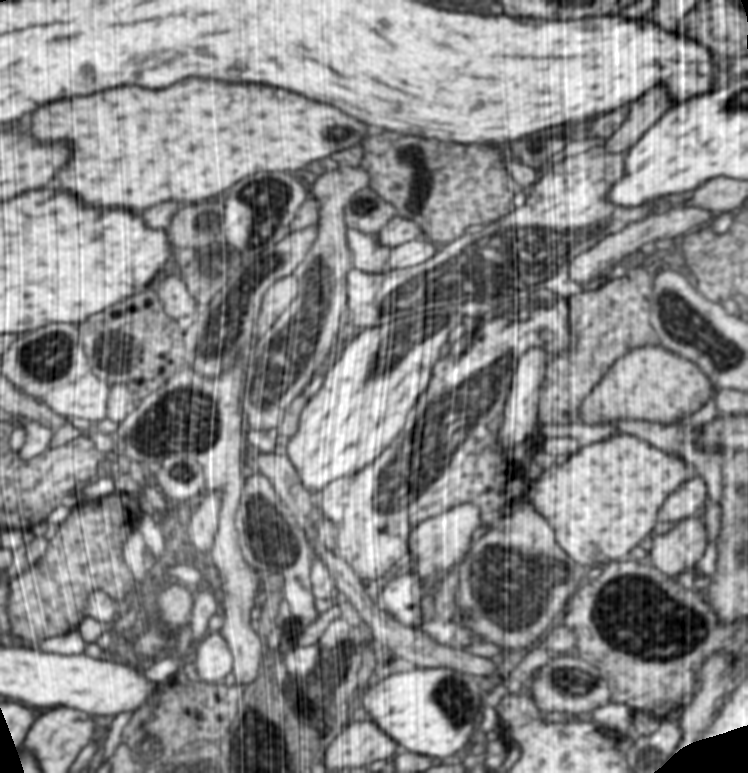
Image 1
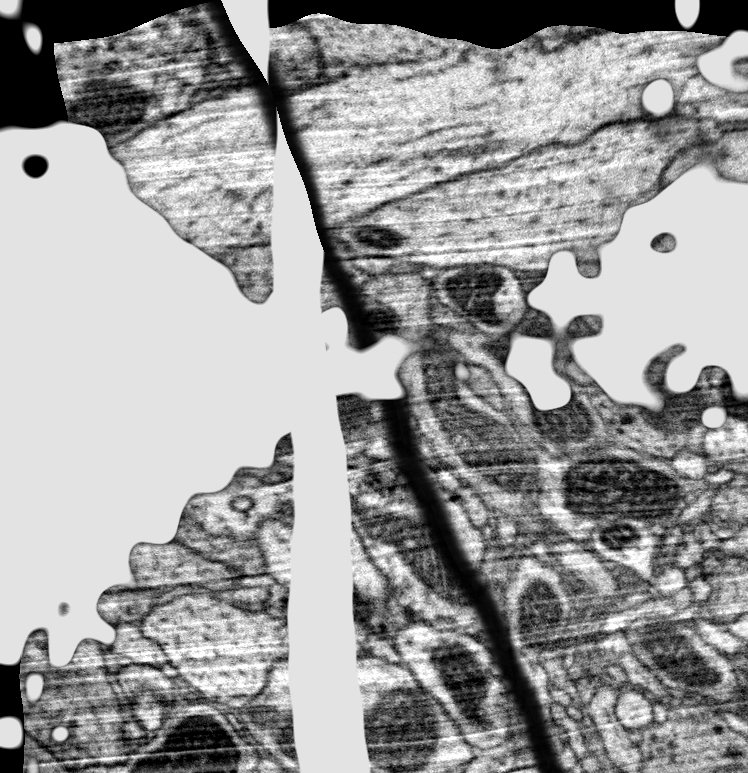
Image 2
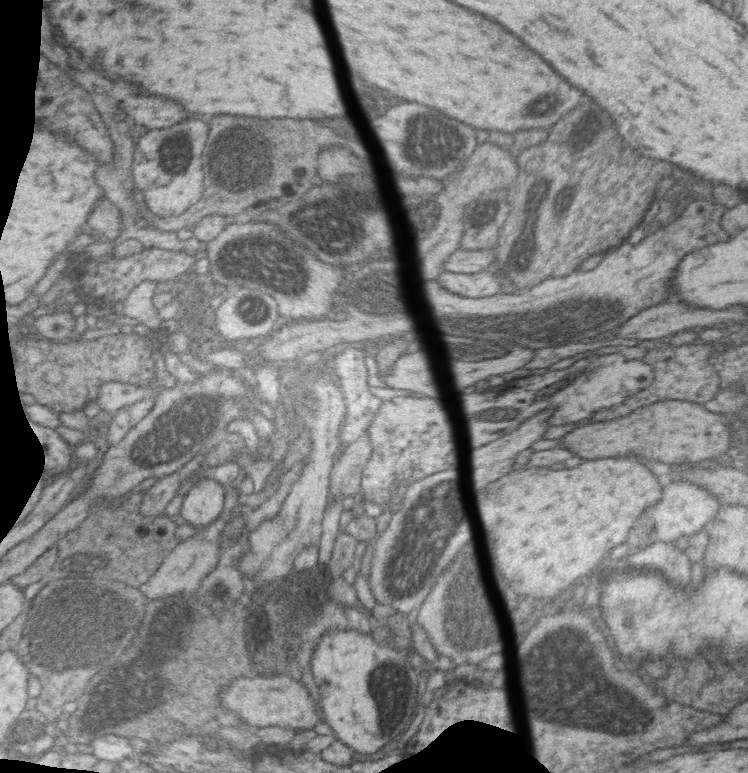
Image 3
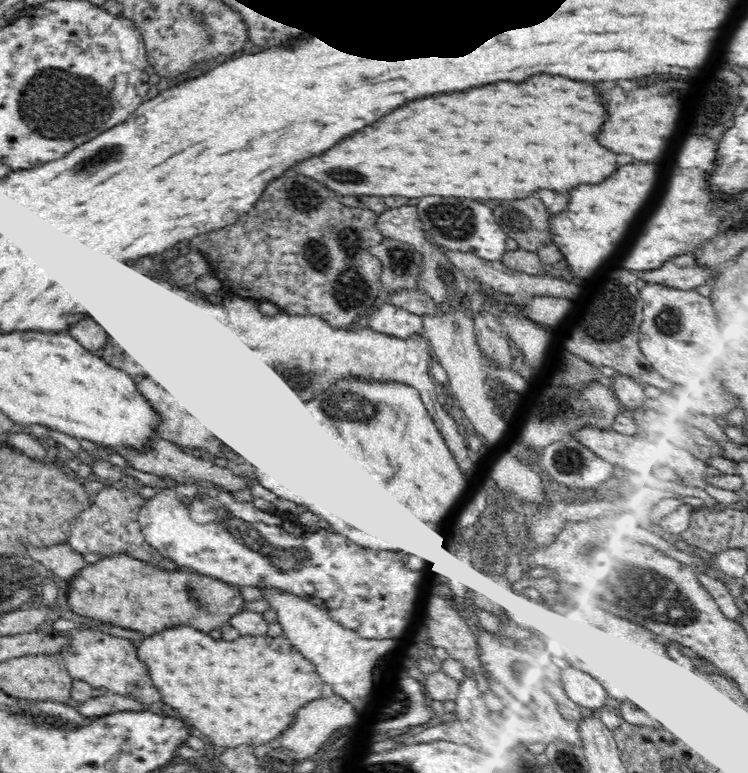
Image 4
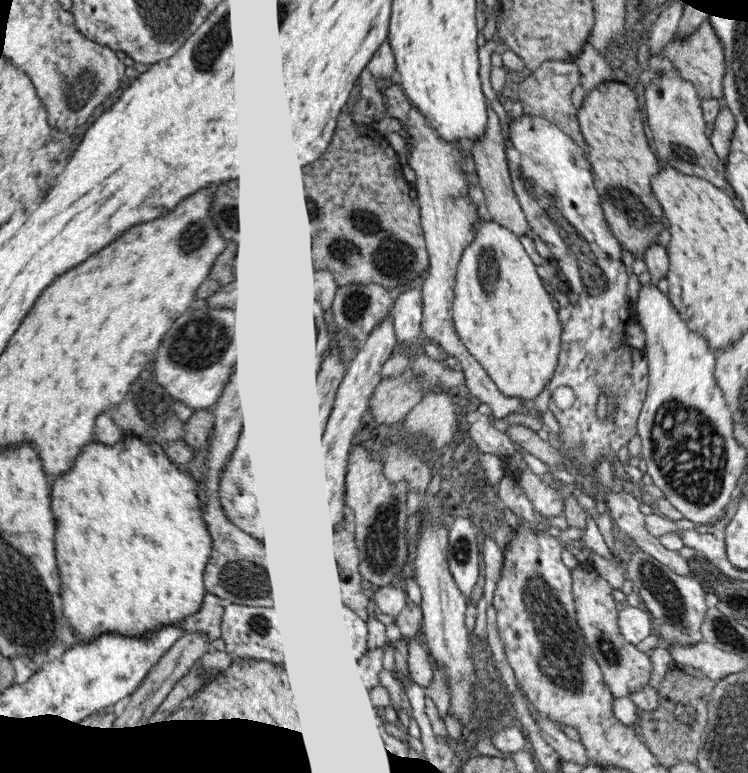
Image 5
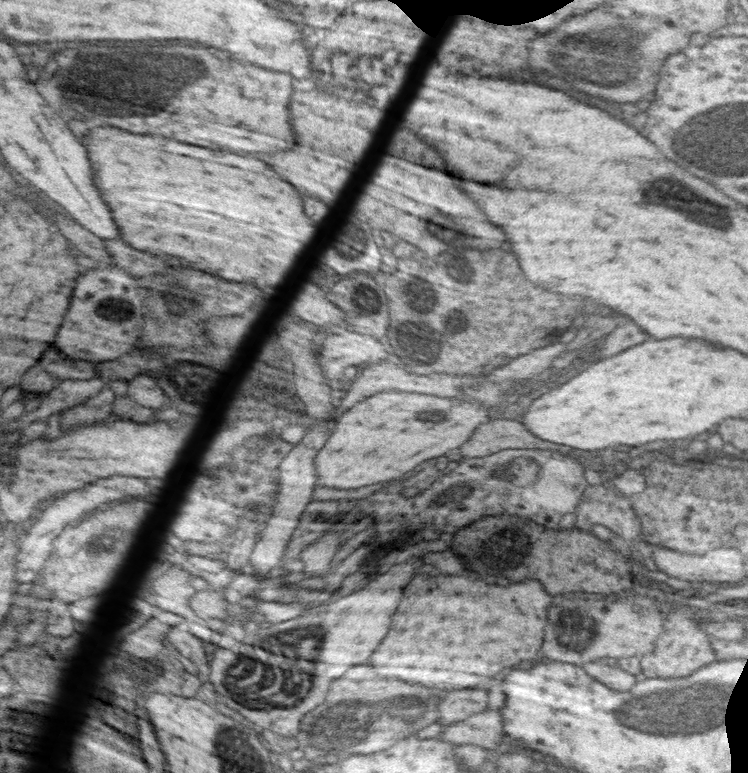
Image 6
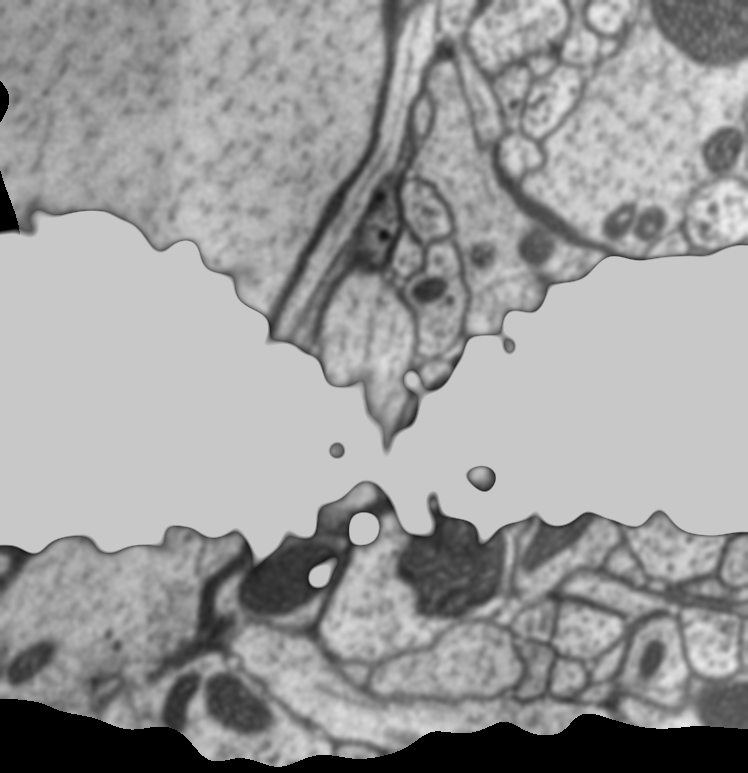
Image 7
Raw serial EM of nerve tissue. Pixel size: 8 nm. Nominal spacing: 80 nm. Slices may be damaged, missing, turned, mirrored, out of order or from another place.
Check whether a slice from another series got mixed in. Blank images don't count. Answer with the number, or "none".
7

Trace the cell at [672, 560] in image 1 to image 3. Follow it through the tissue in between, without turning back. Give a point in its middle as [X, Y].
[676, 566]

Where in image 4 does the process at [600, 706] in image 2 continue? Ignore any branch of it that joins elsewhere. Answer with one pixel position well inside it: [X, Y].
[602, 755]

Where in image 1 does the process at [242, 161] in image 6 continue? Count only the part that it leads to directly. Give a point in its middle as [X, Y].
[12, 271]

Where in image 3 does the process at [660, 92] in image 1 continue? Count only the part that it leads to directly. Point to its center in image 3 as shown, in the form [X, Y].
[745, 215]

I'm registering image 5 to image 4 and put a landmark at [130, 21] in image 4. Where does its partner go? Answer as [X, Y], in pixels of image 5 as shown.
[74, 26]

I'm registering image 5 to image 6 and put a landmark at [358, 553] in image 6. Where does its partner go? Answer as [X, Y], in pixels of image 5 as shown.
[617, 366]

